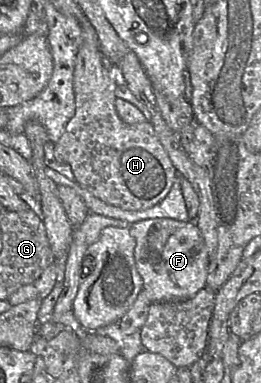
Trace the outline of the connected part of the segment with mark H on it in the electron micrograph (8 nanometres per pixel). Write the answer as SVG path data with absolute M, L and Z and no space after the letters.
M85 16L82 23L82 44L76 57L73 74L75 114L65 126L63 135L54 144L52 162L68 165L74 175L74 181L105 203L128 210L146 210L163 200L178 178L165 148L155 134L153 125L150 122L129 125L118 116L114 106L117 99L116 82L117 69L103 57L97 33Z

